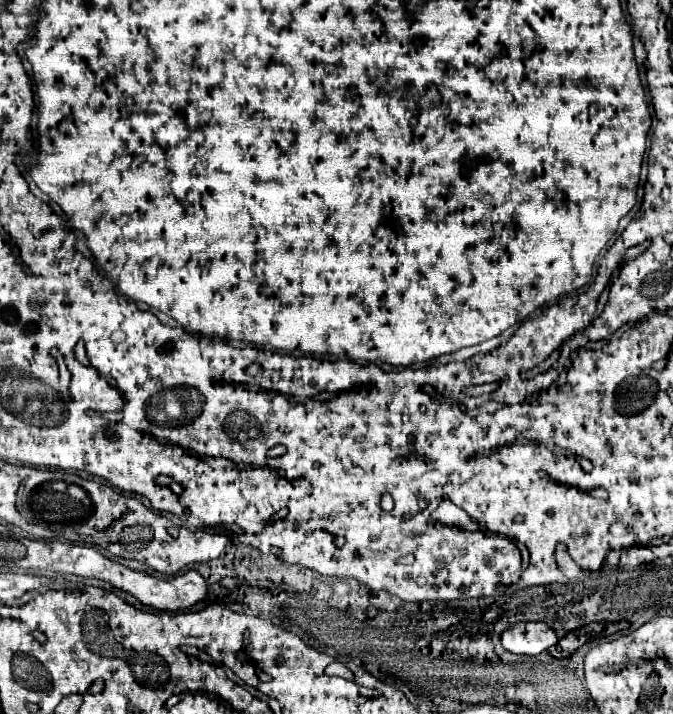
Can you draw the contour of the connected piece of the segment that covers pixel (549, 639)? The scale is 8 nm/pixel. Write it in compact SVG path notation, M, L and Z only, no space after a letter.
M516 623L510 629L506 629L502 633L502 647L514 655L540 655L542 651L546 651L548 647L558 645L558 637L556 633L546 625L546 623Z

